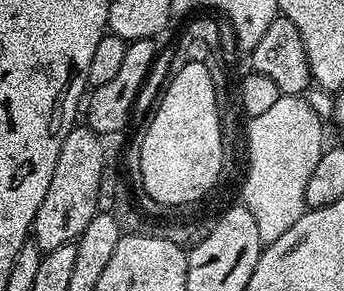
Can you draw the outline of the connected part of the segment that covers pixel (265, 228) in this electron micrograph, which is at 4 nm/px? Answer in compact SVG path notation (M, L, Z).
M304 95L280 96L264 114L252 117L249 123L249 169L245 172L245 185L241 188L240 203L255 218L255 227L259 230L262 245L275 242L275 238L283 238L295 222L307 211L305 195L307 182L311 178L311 170L319 162L323 151L321 144L321 116L305 101Z

